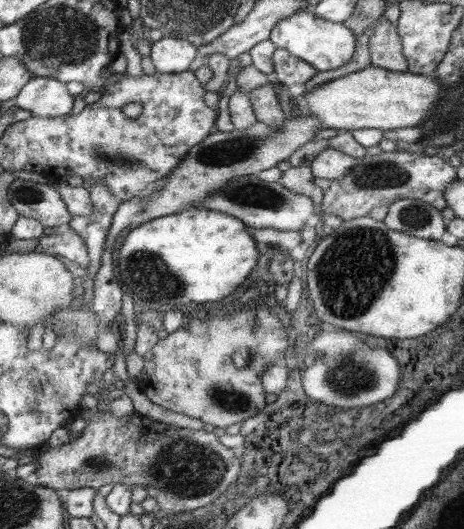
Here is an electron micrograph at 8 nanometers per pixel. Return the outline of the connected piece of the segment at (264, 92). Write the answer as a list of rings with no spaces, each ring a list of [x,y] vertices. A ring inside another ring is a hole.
[[[268,83],[247,93],[258,122],[270,124],[274,129],[282,128],[286,116],[274,92],[273,85]]]

